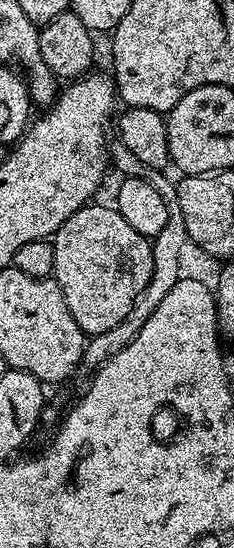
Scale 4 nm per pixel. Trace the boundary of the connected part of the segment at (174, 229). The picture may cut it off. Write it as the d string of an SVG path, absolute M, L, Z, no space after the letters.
M118 140L113 141L107 147L108 157L110 159L111 169L122 172L121 175L130 178L145 179L148 184L153 185L161 194L162 200L165 201L167 218L165 227L156 238L152 240L152 255L154 256L154 268L151 272L150 283L146 286L143 293L134 300L134 306L126 317L114 328L108 329L106 332L91 335L84 345L83 358L80 361L79 369L85 375L91 375L100 369L106 360L110 360L117 355L130 341L142 330L142 325L146 324L150 316L154 314L154 310L158 308L162 300L166 298L166 293L179 282L182 271L180 271L180 260L182 258L182 250L188 246L188 233L186 232L186 222L183 219L182 208L179 207L177 183L167 175L168 172L151 168L142 160L138 160L136 156L132 156L126 144L122 144Z

